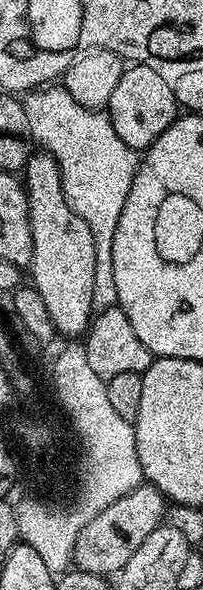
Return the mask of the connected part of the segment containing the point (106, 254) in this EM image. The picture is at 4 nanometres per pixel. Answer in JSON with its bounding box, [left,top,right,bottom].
[24,85,139,312]

